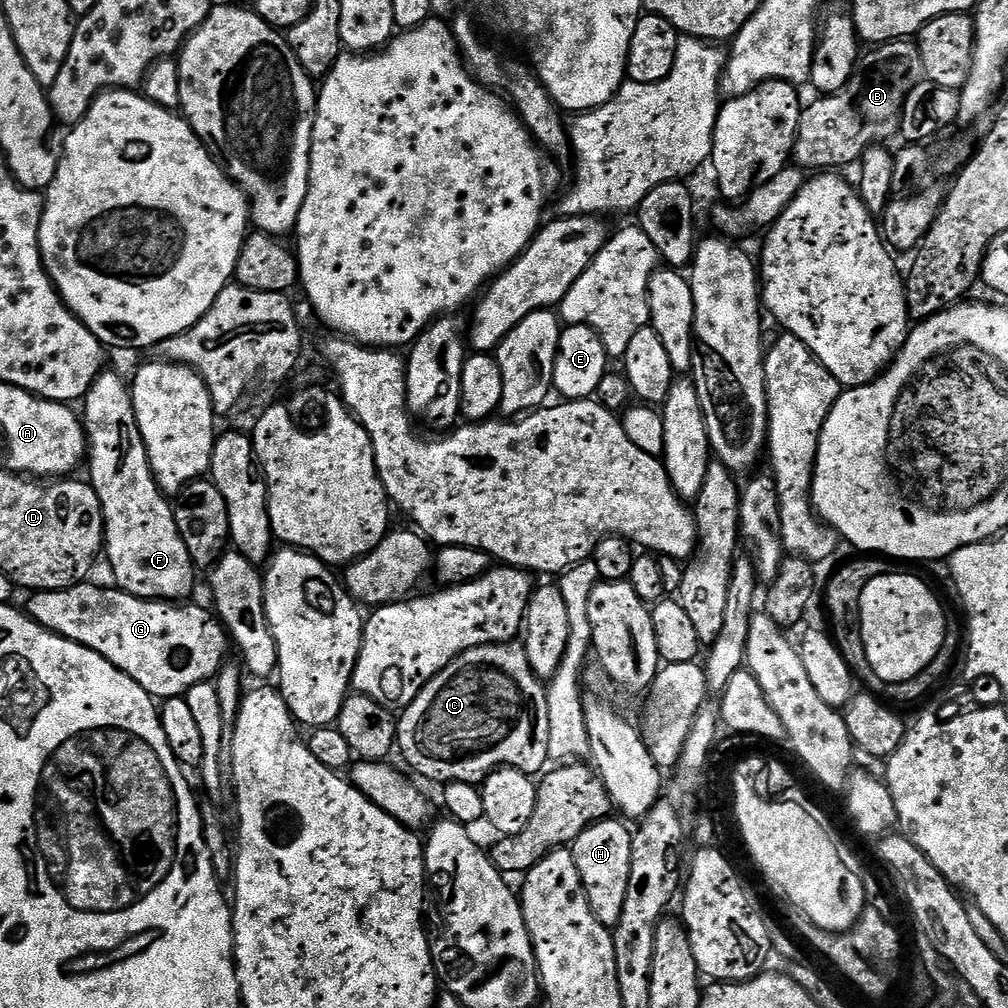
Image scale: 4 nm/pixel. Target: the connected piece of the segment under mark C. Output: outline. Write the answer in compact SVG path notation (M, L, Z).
M523 643L471 648L424 685L418 698L399 713L398 752L418 775L440 780L441 785L466 782L480 786L497 768L543 773L550 746L547 697L545 681L532 672Z

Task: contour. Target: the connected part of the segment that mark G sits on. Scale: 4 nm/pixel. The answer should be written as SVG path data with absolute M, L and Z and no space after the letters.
M85 582L82 584L75 584L73 588L63 588L62 590L54 590L53 592L32 592L29 595L28 608L26 607L26 614L34 621L35 624L40 624L46 631L53 632L59 636L66 637L67 640L74 641L75 644L86 646L90 650L94 650L102 658L106 658L118 670L122 670L122 674L126 674L130 678L134 678L134 682L138 682L138 686L142 686L142 690L146 690L157 701L163 702L174 698L175 696L184 696L199 684L211 681L220 673L220 669L225 665L229 659L228 648L230 652L230 637L223 624L211 611L208 612L200 604L192 604L193 602L173 602L170 600L143 600L129 592L122 592L115 586L109 588L99 588L93 582Z

